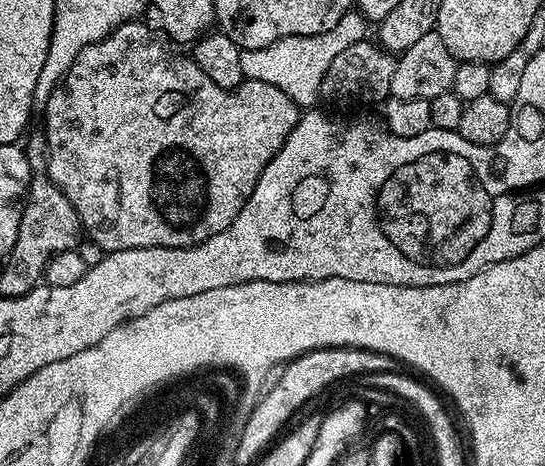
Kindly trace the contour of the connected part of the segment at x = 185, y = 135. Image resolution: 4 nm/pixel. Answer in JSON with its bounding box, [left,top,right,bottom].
[44,19,300,253]

